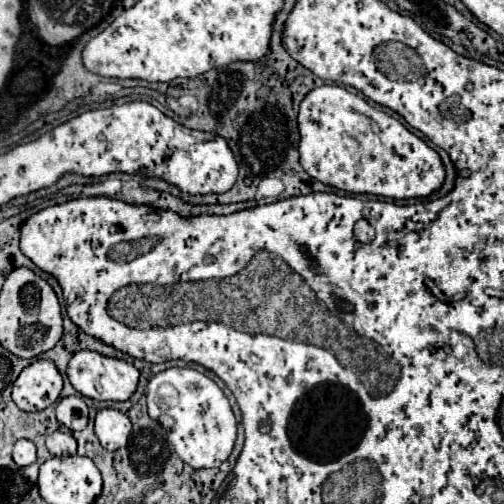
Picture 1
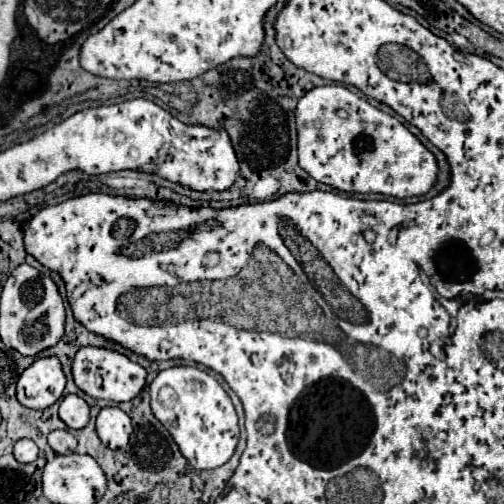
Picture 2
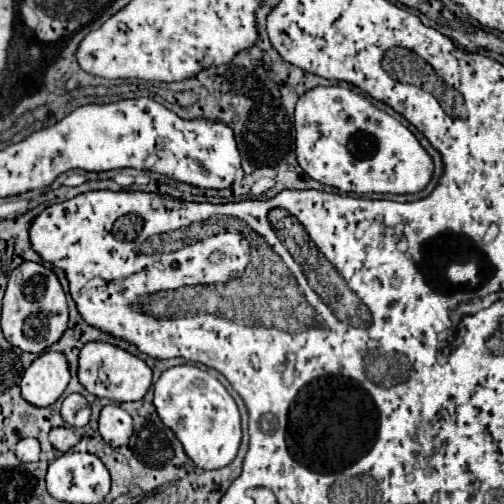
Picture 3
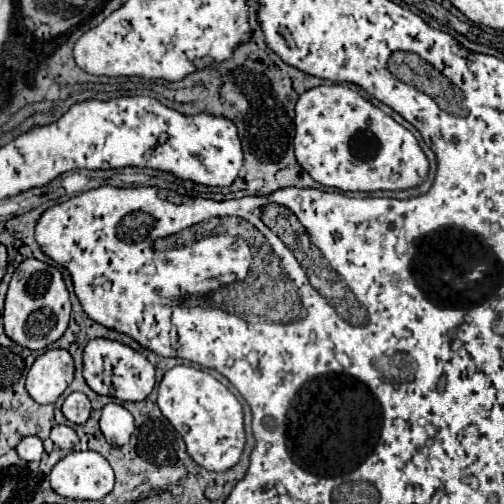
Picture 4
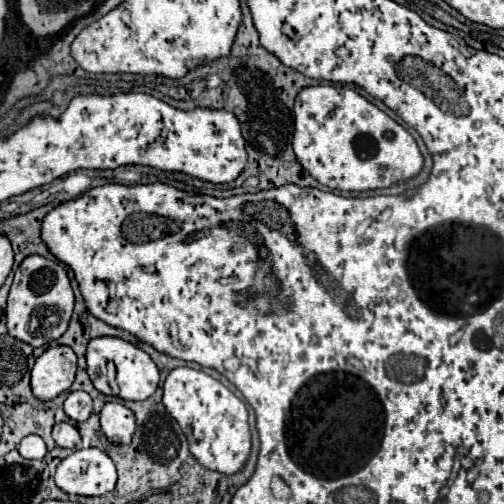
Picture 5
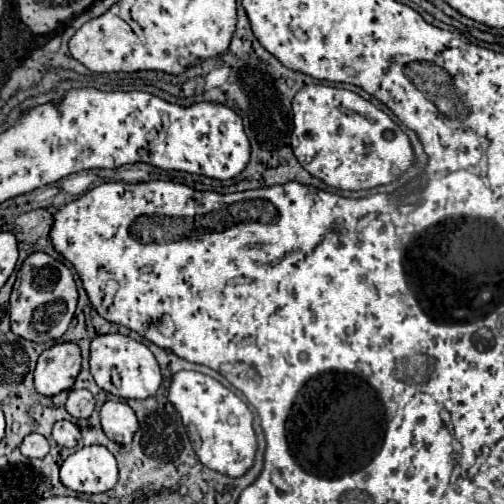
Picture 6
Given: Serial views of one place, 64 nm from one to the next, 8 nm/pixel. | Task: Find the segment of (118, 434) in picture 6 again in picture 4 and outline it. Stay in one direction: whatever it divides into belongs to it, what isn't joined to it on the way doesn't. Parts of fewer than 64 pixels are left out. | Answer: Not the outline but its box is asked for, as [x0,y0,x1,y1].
[100,402,134,446]

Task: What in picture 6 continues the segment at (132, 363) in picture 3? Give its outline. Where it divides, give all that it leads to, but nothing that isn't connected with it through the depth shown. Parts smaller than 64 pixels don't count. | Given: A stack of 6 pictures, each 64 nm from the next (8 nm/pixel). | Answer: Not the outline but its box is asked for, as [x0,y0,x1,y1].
[90,334,162,400]

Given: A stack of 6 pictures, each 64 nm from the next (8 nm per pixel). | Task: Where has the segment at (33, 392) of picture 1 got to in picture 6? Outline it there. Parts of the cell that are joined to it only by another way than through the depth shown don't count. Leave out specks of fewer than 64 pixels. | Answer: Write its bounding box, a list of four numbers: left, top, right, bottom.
[34,342,82,396]

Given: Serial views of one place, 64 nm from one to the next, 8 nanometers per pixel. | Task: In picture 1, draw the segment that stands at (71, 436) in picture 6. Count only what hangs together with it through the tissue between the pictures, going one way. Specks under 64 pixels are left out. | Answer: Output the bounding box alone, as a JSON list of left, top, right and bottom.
[46,430,76,456]

